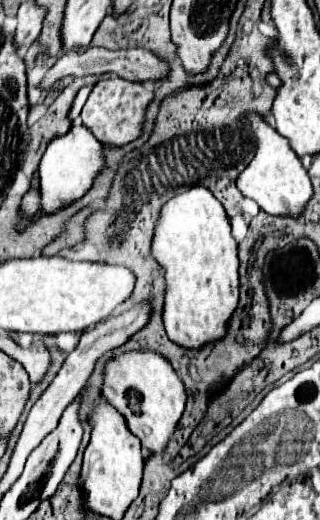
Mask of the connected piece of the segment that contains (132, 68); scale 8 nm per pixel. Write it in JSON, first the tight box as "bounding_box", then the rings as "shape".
{"bounding_box":[39,48,167,90],"shape":[[[89,48],[85,52],[67,52],[57,60],[55,66],[51,66],[47,70],[39,88],[49,90],[55,84],[55,80],[59,80],[63,76],[87,76],[87,74],[105,74],[105,72],[111,72],[111,74],[131,80],[131,82],[145,82],[145,80],[163,78],[167,74],[167,64],[161,62],[153,52],[149,52],[145,48],[127,48],[127,50],[115,50],[115,52],[107,50],[107,48]]]}

